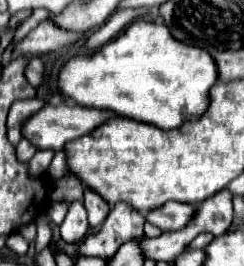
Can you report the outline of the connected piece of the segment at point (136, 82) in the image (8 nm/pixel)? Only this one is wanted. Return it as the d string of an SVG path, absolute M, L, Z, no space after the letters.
M149 21L131 23L131 27L127 27L117 39L109 41L95 53L69 59L59 73L59 89L67 97L75 99L79 105L95 109L111 109L121 117L151 123L161 129L175 129L187 121L199 119L211 103L209 91L217 81L219 81L217 63L205 49L181 43L173 39L171 31L165 25Z

